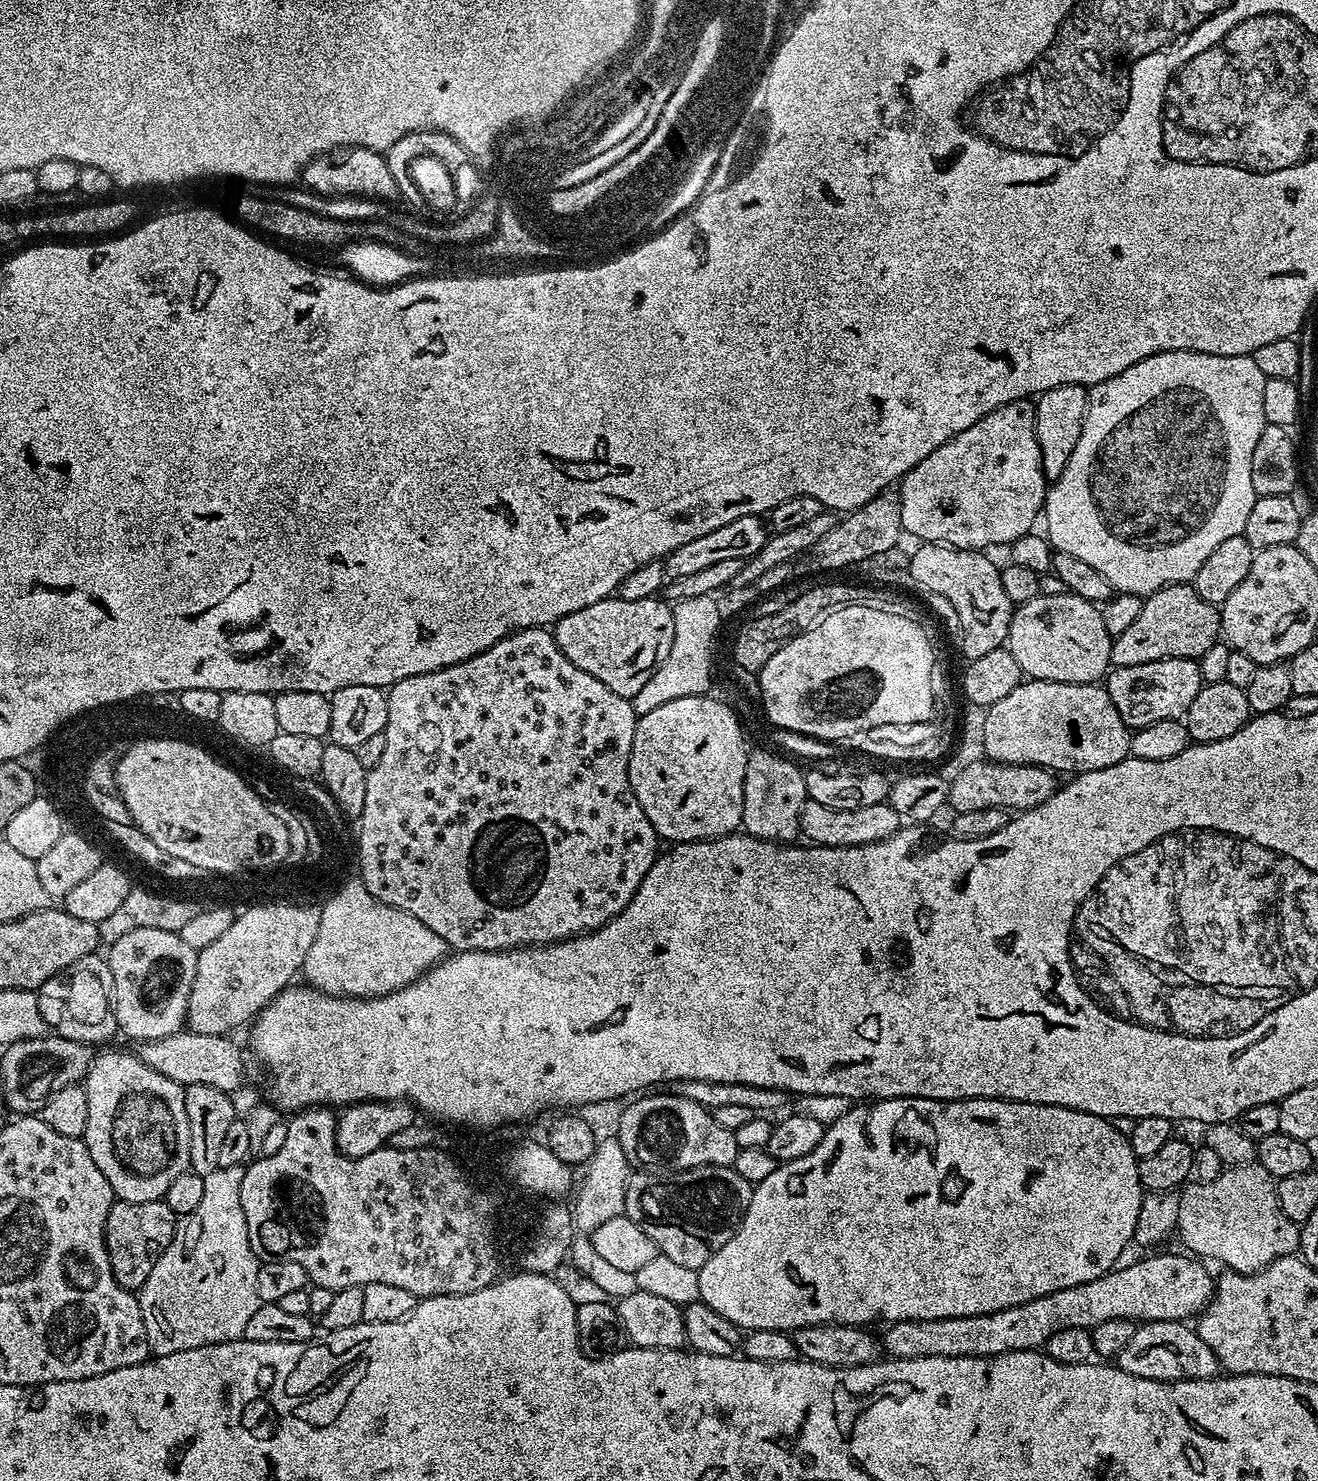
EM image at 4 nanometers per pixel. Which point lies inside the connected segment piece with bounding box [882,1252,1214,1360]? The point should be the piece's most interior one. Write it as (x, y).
(1167, 1287)

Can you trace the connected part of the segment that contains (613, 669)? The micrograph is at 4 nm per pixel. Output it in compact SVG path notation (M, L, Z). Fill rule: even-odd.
M656 596L641 600L599 600L594 606L582 606L582 610L574 610L574 614L555 621L556 645L578 670L586 670L586 674L598 678L614 694L631 698L670 653L675 628L672 610L673 605L667 599Z

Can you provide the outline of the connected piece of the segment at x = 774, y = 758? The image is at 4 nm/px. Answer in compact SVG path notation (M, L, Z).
M753 747L746 758L746 778L742 786L743 831L759 840L792 842L800 830L800 811L808 799L804 772L776 752Z

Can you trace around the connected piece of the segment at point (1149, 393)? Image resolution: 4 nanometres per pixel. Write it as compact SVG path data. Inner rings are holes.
M1159 352L1153 356L1142 358L1142 362L1134 362L1134 366L1126 366L1126 370L1122 370L1122 374L1114 374L1114 378L1106 378L1106 382L1091 385L1088 388L1088 409L1082 422L1082 434L1078 438L1078 446L1074 446L1074 454L1070 454L1070 458L1066 462L1066 468L1062 470L1060 477L1051 481L1048 494L1044 498L1042 524L1048 527L1048 532L1046 531L1048 543L1052 545L1055 551L1074 554L1074 558L1079 558L1081 562L1087 562L1089 566L1094 566L1094 570L1098 570L1098 574L1102 574L1102 578L1106 578L1106 582L1110 582L1110 586L1117 593L1129 592L1143 598L1160 588L1165 588L1168 584L1195 581L1202 562L1206 562L1206 558L1210 558L1211 552L1221 542L1226 542L1226 538L1244 535L1246 517L1250 515L1250 509L1253 508L1257 498L1254 482L1250 482L1250 458L1254 458L1254 446L1258 446L1258 438L1262 434L1265 425L1264 415L1262 414L1262 390L1266 390L1267 381L1268 379L1262 374L1262 370L1258 370L1258 366L1253 362L1251 356L1219 356L1218 354L1202 354L1201 352Z

